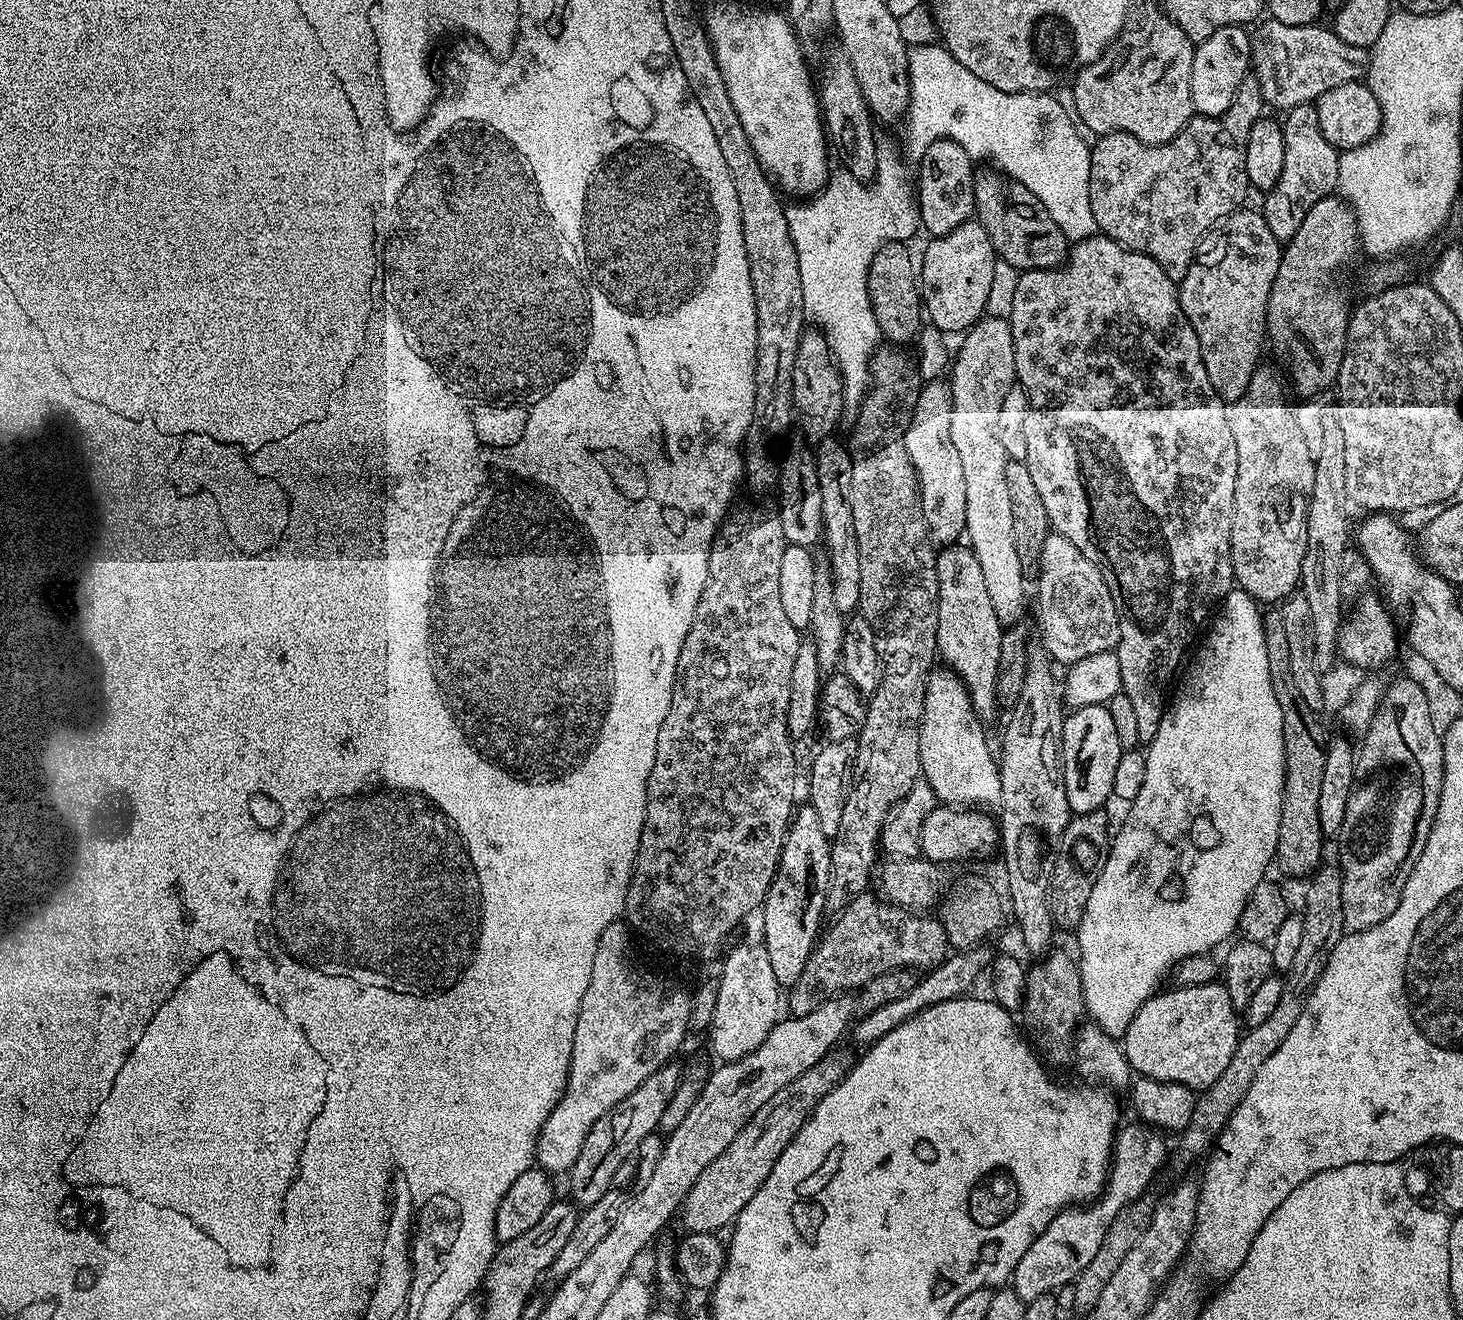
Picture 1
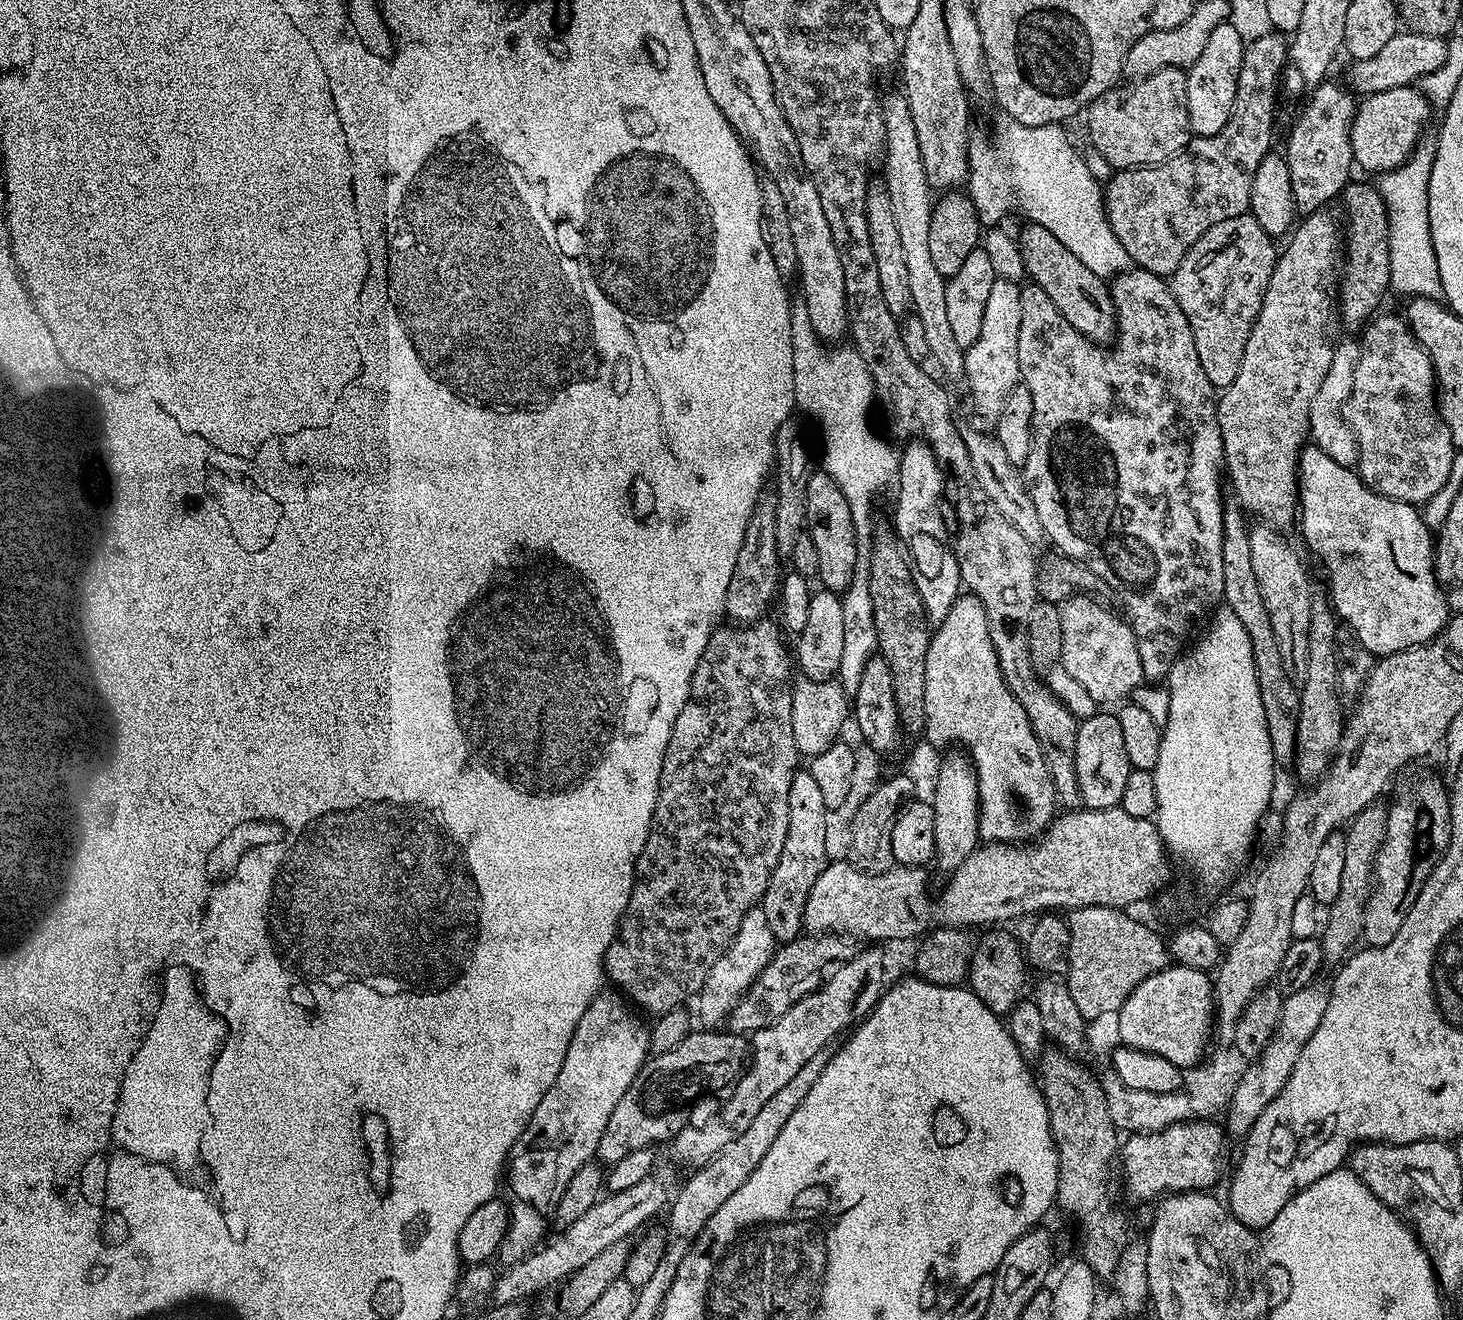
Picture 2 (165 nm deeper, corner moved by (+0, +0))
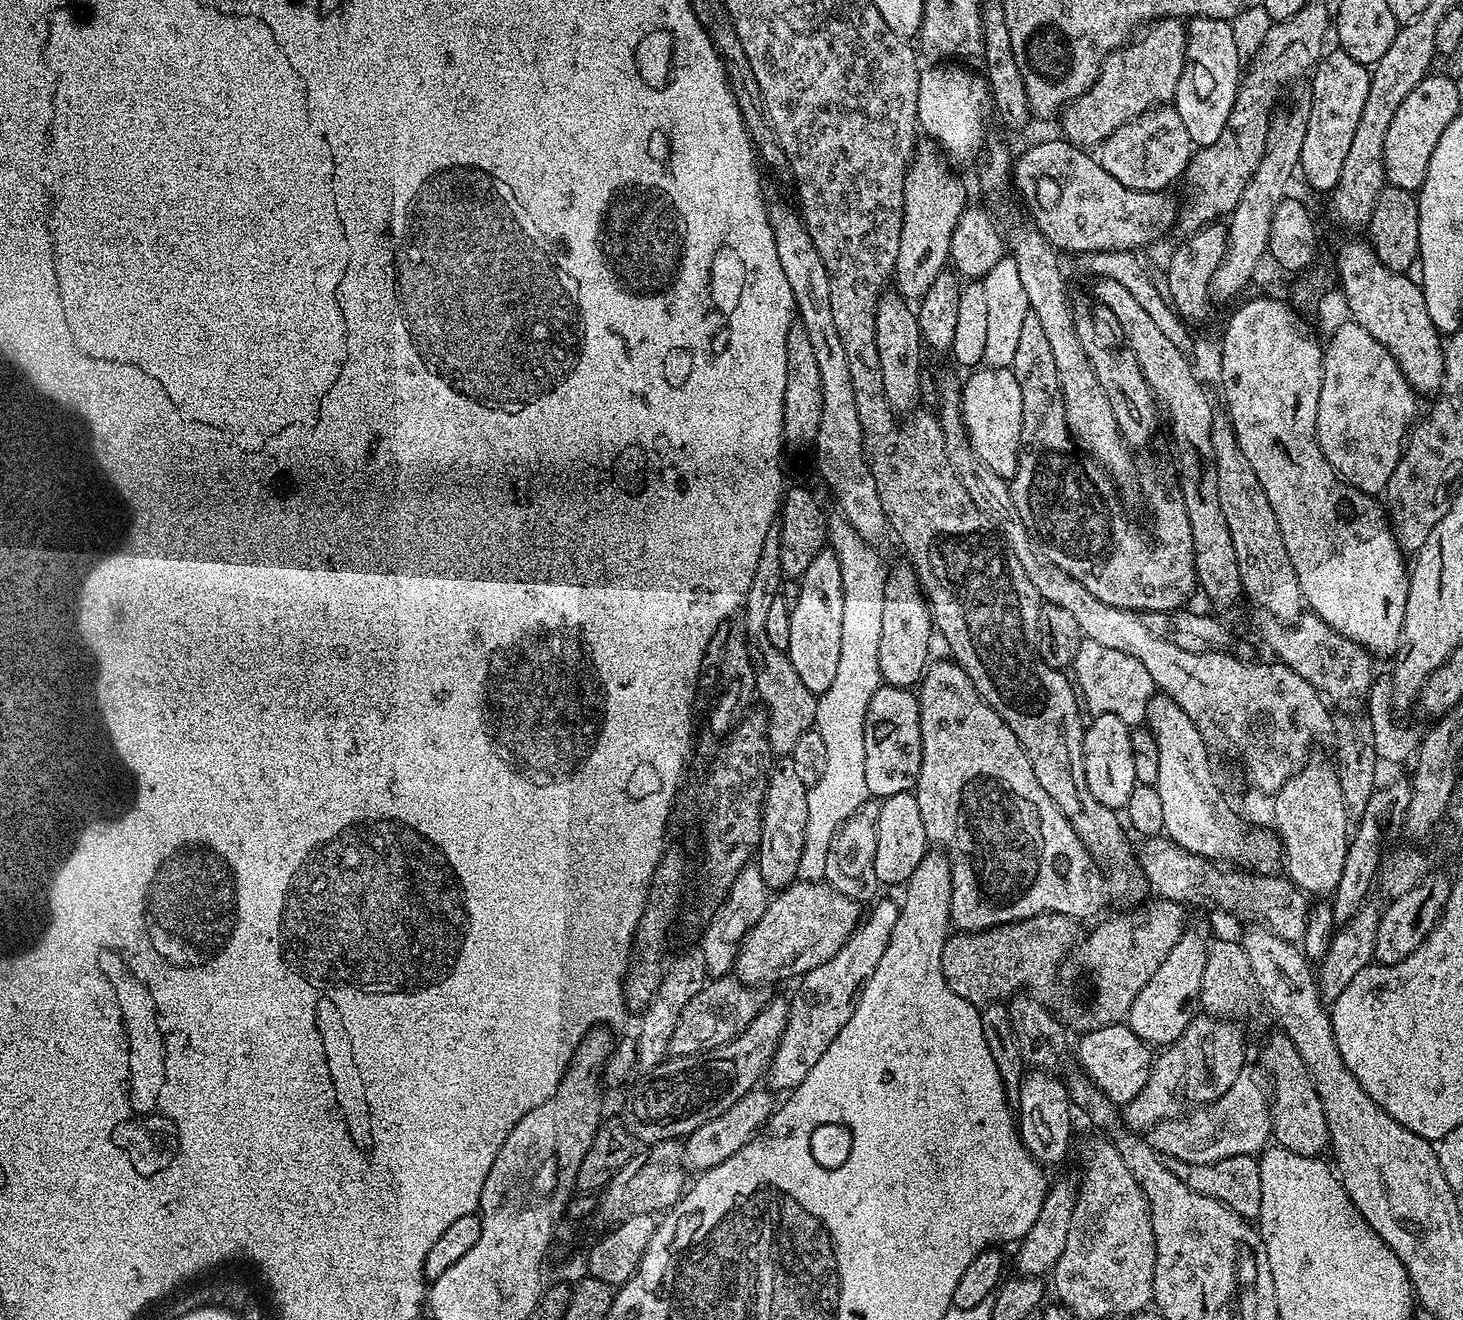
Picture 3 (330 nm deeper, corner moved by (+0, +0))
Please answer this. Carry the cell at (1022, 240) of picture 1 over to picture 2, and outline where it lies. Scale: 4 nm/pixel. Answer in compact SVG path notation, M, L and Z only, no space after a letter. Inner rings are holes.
M1025 223L1025 228L1018 233L1022 262L1027 279L1046 290L1046 298L1058 306L1058 314L1074 326L1090 340L1104 346L1115 337L1118 329L1116 326L1116 307L1112 301L1112 293L1105 277L1094 274L1094 270L1082 266L1050 230L1041 224ZM1108 340L1108 341L1107 341Z

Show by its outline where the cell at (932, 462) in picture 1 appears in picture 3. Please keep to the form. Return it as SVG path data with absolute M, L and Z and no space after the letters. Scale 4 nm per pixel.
M901 562L896 569L887 573L882 598L882 638L878 638L878 666L884 684L892 684L895 688L911 689L919 685L929 663L928 647L934 637L934 621L932 609L929 607L920 581L916 578L916 569L907 562Z

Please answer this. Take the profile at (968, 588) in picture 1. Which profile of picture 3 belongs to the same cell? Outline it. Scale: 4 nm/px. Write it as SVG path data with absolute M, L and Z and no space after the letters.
M951 658L940 660L937 664L936 661L929 663L918 685L918 699L920 702L920 725L922 726L922 770L918 774L914 795L918 802L918 810L922 814L922 826L926 826L929 841L937 849L942 850L950 862L952 924L961 932L981 932L983 928L993 928L1015 920L1034 918L1043 912L1053 912L1073 918L1094 915L1103 906L1104 900L1106 901L1104 873L1094 862L1090 850L1086 850L1086 846L1082 844L1082 838L1078 838L1078 834L1074 834L1074 826L1070 826L1070 822L1062 814L1062 810L1058 810L1058 806L1050 798L1050 794L1046 794L1046 790L1042 790L1038 778L1034 778L1034 766L1030 766L1030 758L1026 758L1014 730L1010 730L1010 726L1006 726L1003 718L981 698L974 682L970 682L966 670L962 670L962 666Z

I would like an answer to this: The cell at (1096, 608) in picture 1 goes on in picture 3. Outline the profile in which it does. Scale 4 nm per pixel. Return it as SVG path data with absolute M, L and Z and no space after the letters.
M1081 639L1072 659L1076 674L1074 684L1079 695L1086 701L1089 713L1097 716L1114 714L1129 726L1140 726L1145 723L1147 704L1153 696L1154 685L1146 666L1142 666L1138 658L1130 658L1130 654L1122 650L1113 650L1110 646L1102 646L1099 642Z

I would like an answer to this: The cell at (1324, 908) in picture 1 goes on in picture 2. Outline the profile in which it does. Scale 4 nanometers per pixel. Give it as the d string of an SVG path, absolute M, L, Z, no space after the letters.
M1377 802L1371 804L1369 808L1364 808L1347 825L1344 832L1344 841L1346 842L1346 863L1342 869L1342 888L1338 890L1338 896L1334 902L1327 905L1328 921L1326 919L1322 924L1322 935L1319 937L1321 950L1324 951L1325 961L1340 962L1349 955L1351 946L1355 940L1359 941L1364 934L1364 903L1368 900L1368 893L1374 884L1374 865L1376 855L1380 845L1384 842L1384 829L1388 827L1388 814L1383 803Z

